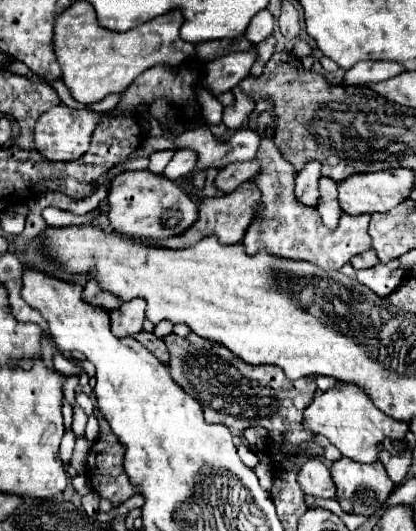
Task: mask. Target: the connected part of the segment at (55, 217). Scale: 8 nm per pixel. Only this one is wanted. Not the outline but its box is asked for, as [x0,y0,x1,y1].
[42,207,102,226]

